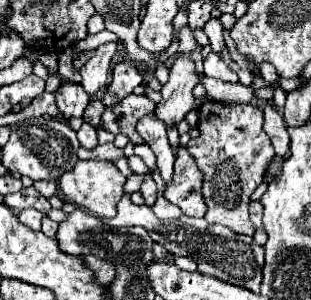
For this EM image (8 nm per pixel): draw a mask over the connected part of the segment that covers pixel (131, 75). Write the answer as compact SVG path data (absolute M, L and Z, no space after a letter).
M130 61L116 63L112 69L112 83L106 89L102 103L104 105L116 105L120 99L130 95L134 91L134 87L142 85L142 81L144 81L142 75L138 73L138 69Z

